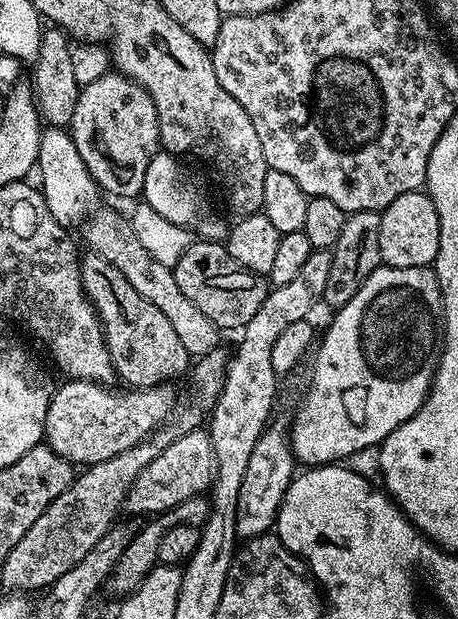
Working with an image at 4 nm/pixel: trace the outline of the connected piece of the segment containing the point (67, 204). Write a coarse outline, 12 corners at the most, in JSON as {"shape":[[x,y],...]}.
{"shape":[[61,126],[42,130],[40,188],[67,229],[99,206],[100,190]]}

